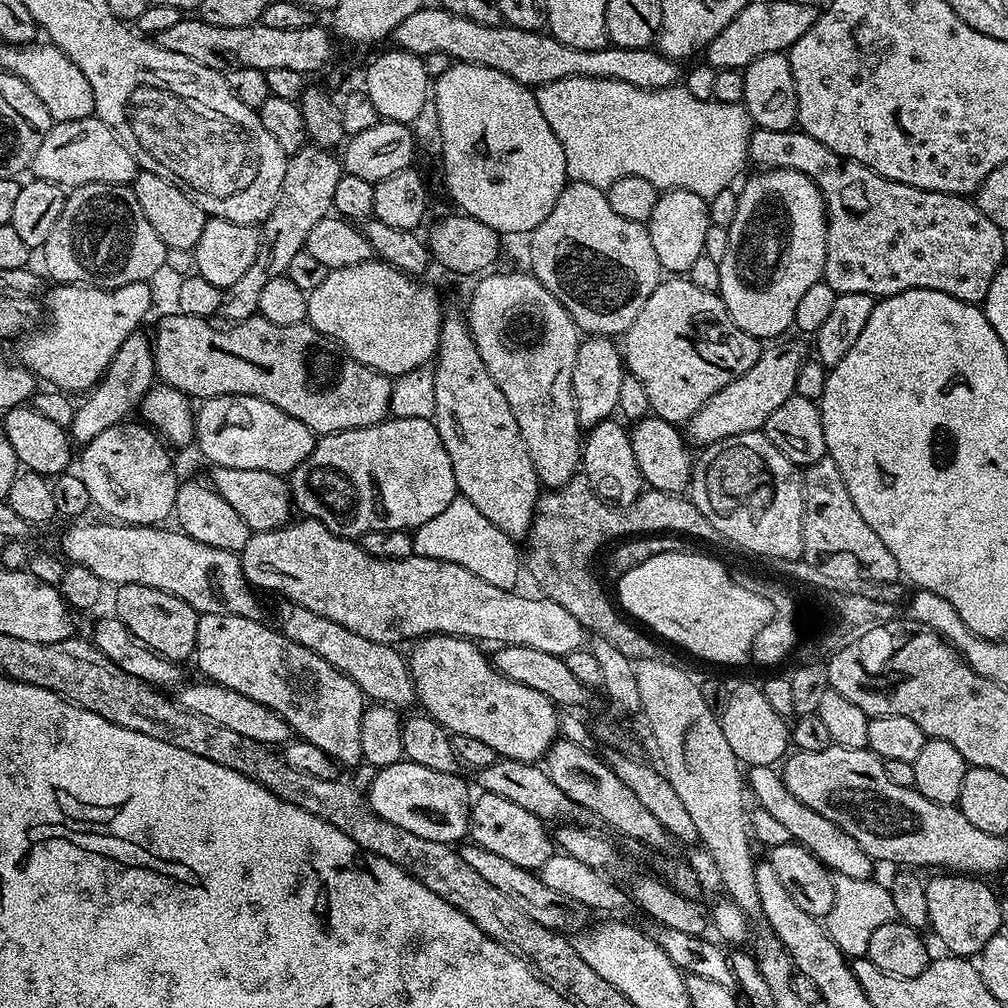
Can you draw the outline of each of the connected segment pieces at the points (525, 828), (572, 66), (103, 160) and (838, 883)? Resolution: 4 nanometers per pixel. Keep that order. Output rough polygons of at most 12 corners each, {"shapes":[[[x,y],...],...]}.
{"shapes":[[[486,792],[471,835],[527,868],[558,853],[552,825]],[[439,6],[390,40],[490,66],[529,86],[585,76],[671,88],[652,48],[574,50],[543,31],[482,26]],[[99,118],[53,123],[30,169],[65,190],[131,185],[136,159]],[[836,875],[825,930],[847,957],[865,957],[899,903],[876,880]]]}

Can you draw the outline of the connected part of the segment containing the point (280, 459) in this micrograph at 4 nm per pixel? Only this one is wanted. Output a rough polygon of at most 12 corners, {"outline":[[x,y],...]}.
{"outline":[[257,396],[207,401],[220,466],[299,473],[322,433]]}

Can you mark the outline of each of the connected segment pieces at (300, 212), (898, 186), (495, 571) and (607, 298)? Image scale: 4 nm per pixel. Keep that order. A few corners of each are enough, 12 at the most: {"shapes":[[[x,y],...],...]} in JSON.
{"shapes":[[[326,148],[288,156],[254,266],[219,315],[248,320],[273,278],[333,211],[342,164]],[[756,128],[760,170],[828,209],[822,280],[983,302],[1005,233],[971,199]],[[458,498],[424,517],[419,551],[507,592],[520,553]],[[565,184],[531,274],[584,334],[627,332],[662,279],[647,227]]]}

